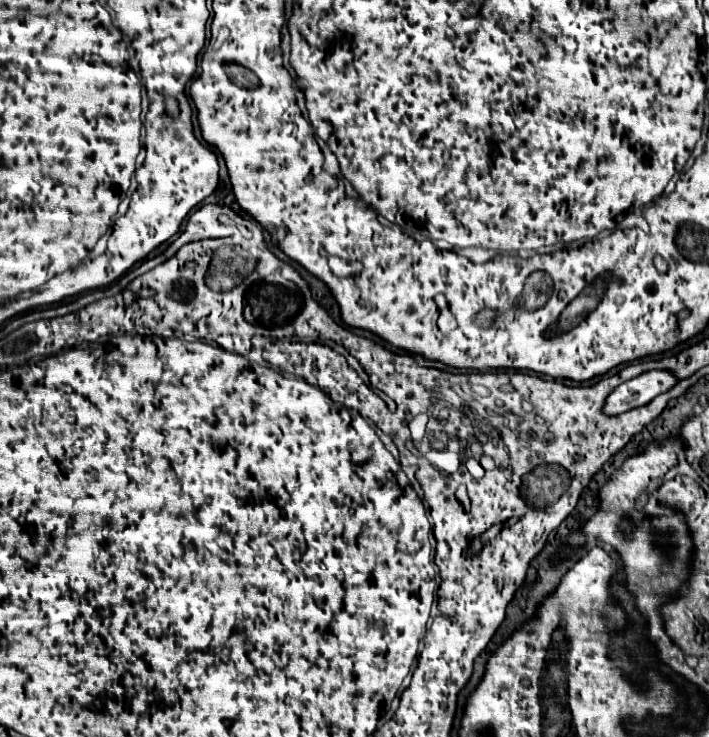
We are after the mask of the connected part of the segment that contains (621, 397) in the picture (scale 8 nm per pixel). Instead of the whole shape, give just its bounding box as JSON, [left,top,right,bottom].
[602,371,676,415]

